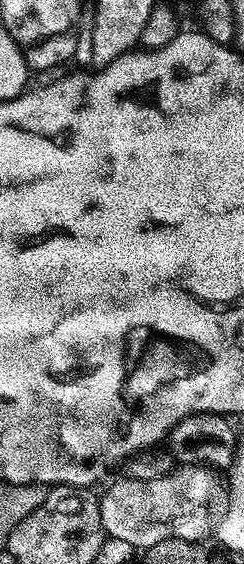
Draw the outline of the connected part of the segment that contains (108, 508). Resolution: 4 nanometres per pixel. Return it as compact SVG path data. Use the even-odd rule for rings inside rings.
M178 465L171 473L167 476L163 476L160 480L135 480L128 476L121 476L118 482L113 482L106 488L105 495L100 495L99 507L101 509L102 531L104 531L108 537L114 538L115 540L127 540L127 544L131 544L135 548L148 548L155 544L159 544L163 540L171 540L172 538L175 540L187 540L188 542L201 542L205 540L208 534L210 537L211 531L214 529L215 523L223 509L223 482L222 479L220 482L217 478L220 477L206 466L183 465Z

